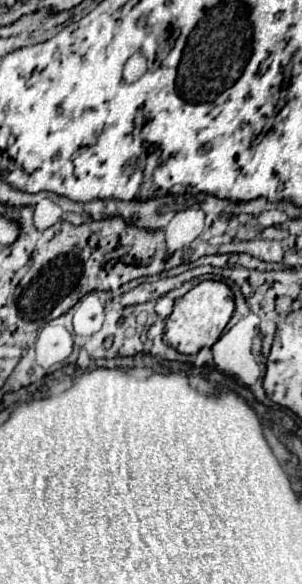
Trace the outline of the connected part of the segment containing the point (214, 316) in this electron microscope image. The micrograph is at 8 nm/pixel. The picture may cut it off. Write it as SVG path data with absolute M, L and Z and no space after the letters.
M205 280L197 286L193 286L183 298L179 298L173 306L171 316L165 324L165 342L181 352L181 354L197 354L205 346L213 346L215 340L219 340L223 328L227 326L231 314L233 314L233 292L227 284Z

